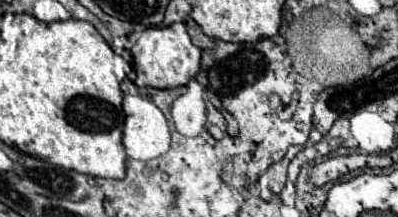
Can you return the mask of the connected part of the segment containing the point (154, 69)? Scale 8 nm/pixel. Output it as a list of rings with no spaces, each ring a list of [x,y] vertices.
[[[177,22],[171,26],[149,27],[138,35],[137,42],[131,48],[133,68],[136,72],[134,83],[138,87],[173,89],[185,86],[199,72],[201,50],[191,42],[185,24]]]

